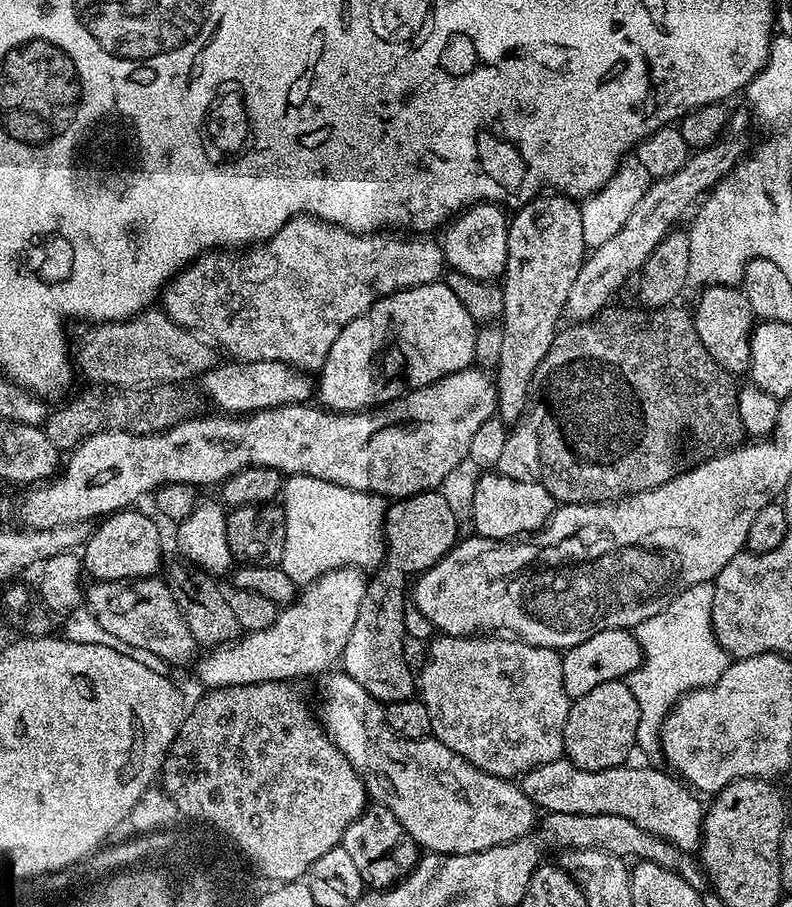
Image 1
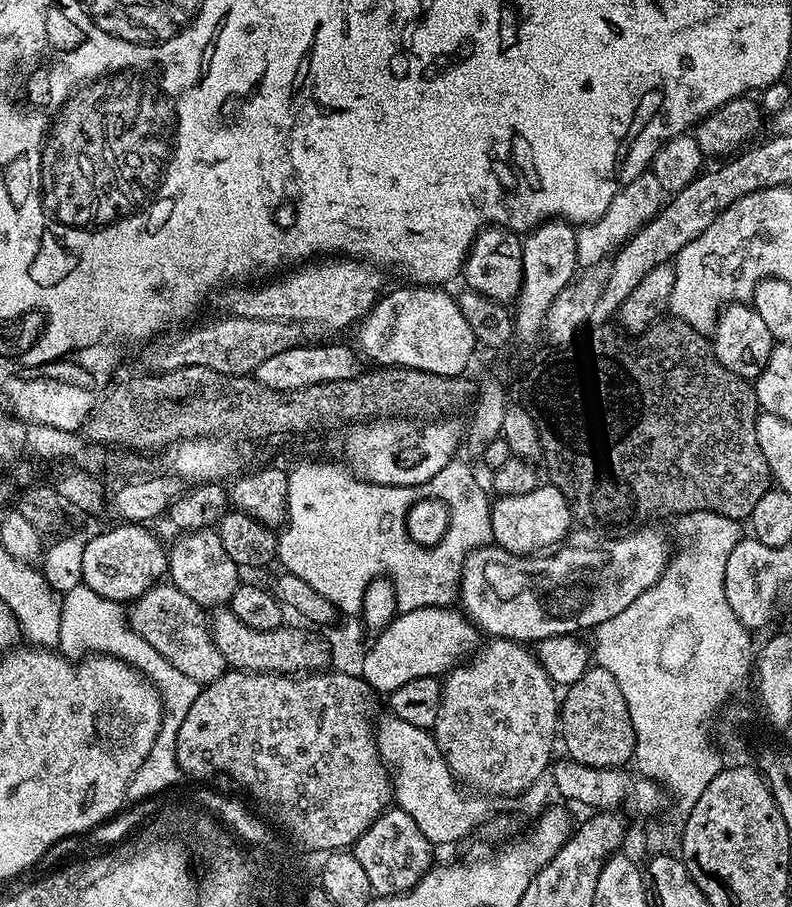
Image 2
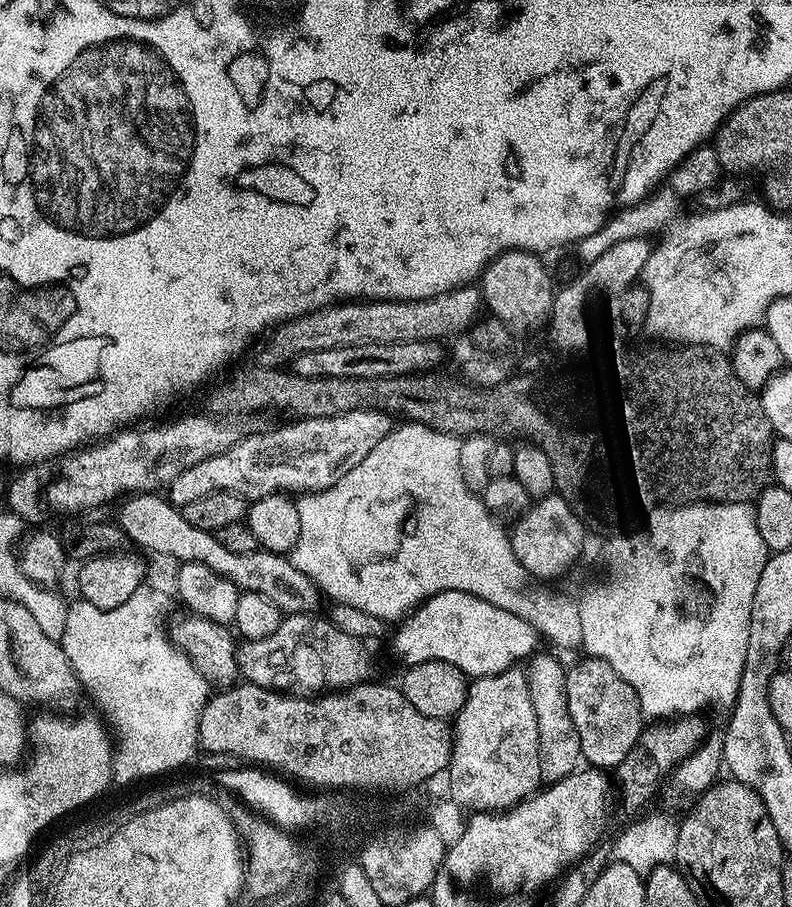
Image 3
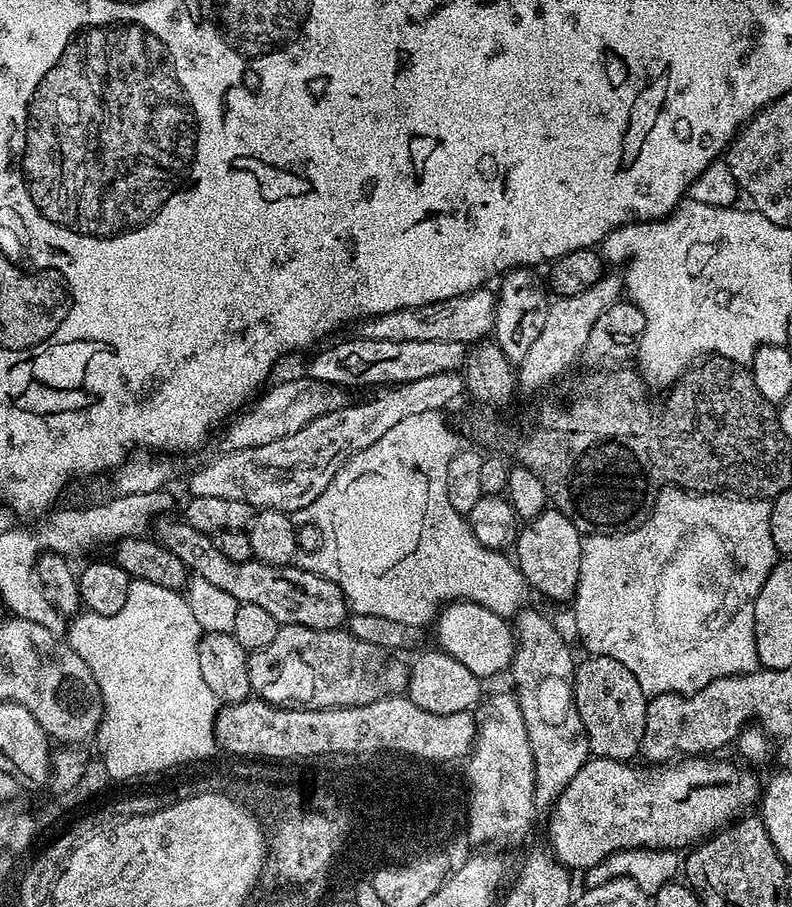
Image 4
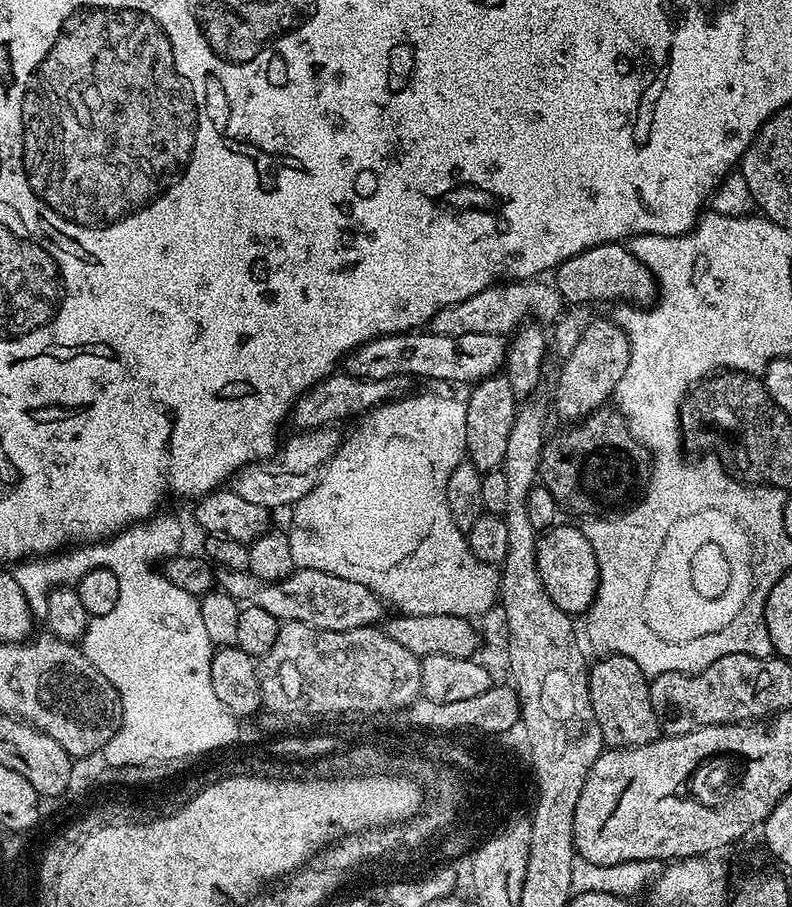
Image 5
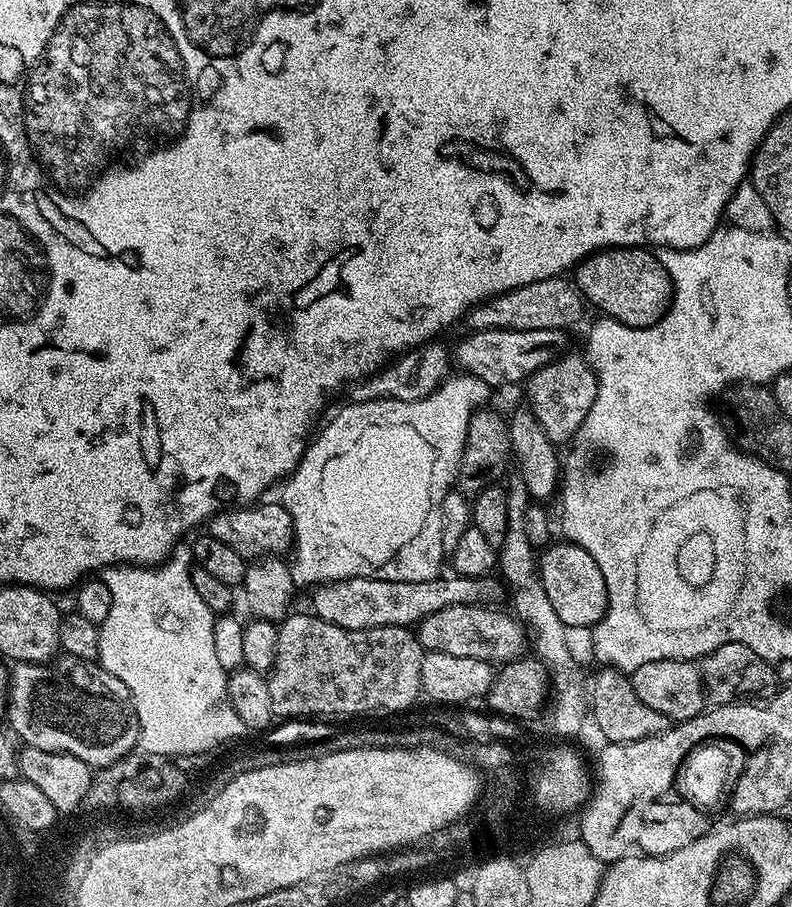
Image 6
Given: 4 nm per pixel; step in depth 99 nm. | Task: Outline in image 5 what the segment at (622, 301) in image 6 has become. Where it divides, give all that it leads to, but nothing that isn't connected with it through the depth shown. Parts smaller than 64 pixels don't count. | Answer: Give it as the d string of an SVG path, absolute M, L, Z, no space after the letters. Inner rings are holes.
M623 243L599 244L588 248L582 254L567 259L554 272L554 283L564 298L578 302L581 298L594 300L624 300L649 303L657 293L658 285L652 272L631 249Z

